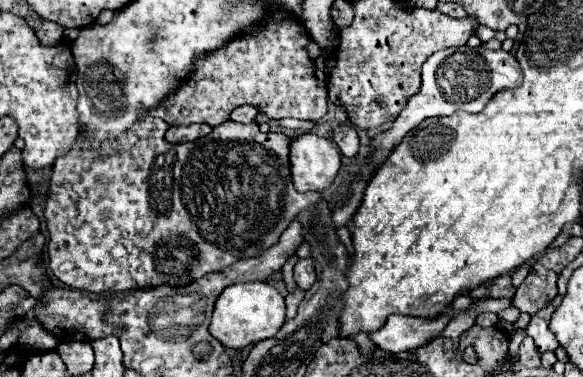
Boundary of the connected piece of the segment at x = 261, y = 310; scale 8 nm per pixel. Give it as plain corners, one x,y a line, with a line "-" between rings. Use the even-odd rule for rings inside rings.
239,282
227,286
215,302
209,332
225,348
241,350
259,340
267,340
279,332
285,322
285,300
269,282

